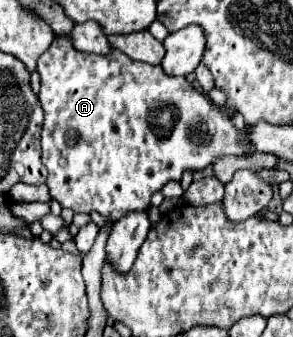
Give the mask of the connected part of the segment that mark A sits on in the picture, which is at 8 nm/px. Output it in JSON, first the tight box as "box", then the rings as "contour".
{"box":[38,36,244,220],"contour":[[[56,36],[52,46],[38,58],[38,72],[40,72],[40,80],[42,80],[42,88],[38,92],[38,98],[42,102],[44,108],[44,124],[42,124],[42,162],[48,168],[48,178],[46,184],[50,188],[50,196],[56,198],[62,208],[72,208],[74,212],[82,212],[82,214],[90,214],[92,210],[100,212],[102,216],[110,216],[112,220],[122,218],[124,214],[132,212],[132,210],[146,210],[150,206],[150,198],[156,190],[160,190],[166,182],[170,180],[180,180],[184,170],[202,170],[206,166],[210,166],[216,158],[220,156],[244,156],[244,148],[238,142],[238,132],[234,128],[234,124],[230,122],[230,118],[216,108],[204,94],[200,94],[196,88],[192,88],[190,82],[186,82],[186,78],[182,76],[168,76],[162,66],[150,66],[144,62],[134,62],[128,56],[124,56],[120,50],[112,50],[108,56],[100,56],[100,54],[88,54],[88,52],[80,52],[72,46],[72,38],[66,36]]]}

